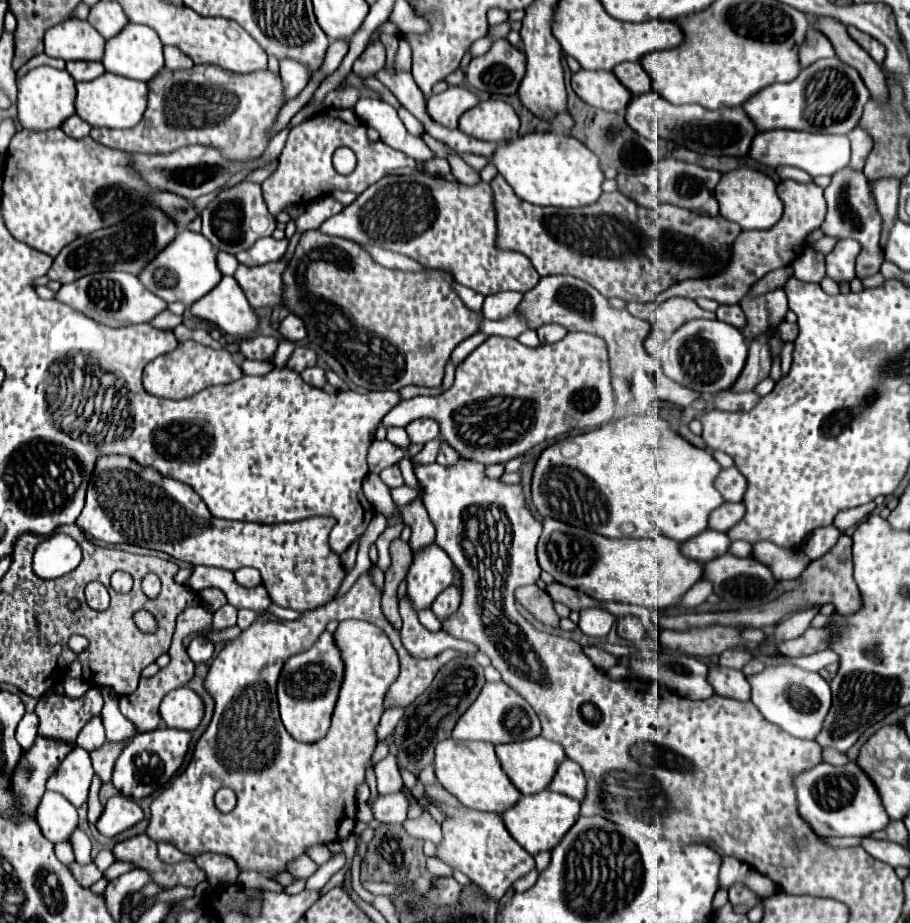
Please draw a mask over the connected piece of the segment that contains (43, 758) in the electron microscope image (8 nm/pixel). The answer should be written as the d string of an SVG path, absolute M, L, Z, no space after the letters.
M38 737L32 745L32 751L24 751L24 767L16 773L16 793L20 795L22 809L26 813L34 813L44 791L46 791L46 779L56 771L56 767L62 763L64 755L68 755L72 747L66 743L56 743L44 737Z

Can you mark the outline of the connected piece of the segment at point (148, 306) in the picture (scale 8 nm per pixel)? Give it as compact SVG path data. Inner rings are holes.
M106 271L106 273L92 273L86 277L80 277L78 281L66 283L56 293L56 299L62 303L68 303L76 311L82 311L90 319L120 327L120 325L132 325L132 323L146 323L152 317L156 317L160 311L166 309L166 301L148 291L142 281L136 275L120 273L120 271Z

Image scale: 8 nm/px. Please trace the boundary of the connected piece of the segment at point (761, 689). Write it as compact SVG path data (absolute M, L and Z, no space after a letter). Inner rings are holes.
M778 665L766 667L762 673L748 677L748 681L752 685L752 703L764 715L764 719L798 739L814 741L818 737L832 705L832 691L826 679L822 679L818 673L810 673L792 665Z

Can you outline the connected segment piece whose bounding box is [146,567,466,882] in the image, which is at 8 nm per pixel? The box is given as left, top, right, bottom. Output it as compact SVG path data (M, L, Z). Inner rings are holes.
M194 567L194 573L186 583L198 587L198 591L207 587L222 589L224 595L228 597L229 604L234 605L238 610L254 609L258 613L258 617L234 641L228 641L222 647L222 651L214 657L214 663L210 665L210 671L206 677L206 689L214 695L214 701L216 701L214 717L212 717L208 729L204 731L204 735L200 737L200 741L196 743L192 761L188 763L184 773L180 777L176 777L170 783L170 787L166 787L152 801L152 805L150 805L152 815L150 815L146 835L154 843L172 843L176 849L180 849L188 855L202 855L202 853L210 851L210 853L220 853L220 855L232 857L238 863L240 871L256 871L275 882L276 875L286 873L288 865L294 859L306 855L308 847L342 841L344 825L346 825L346 837L352 835L354 825L356 825L356 789L358 789L358 785L366 783L366 769L374 769L372 755L374 755L374 749L378 743L376 727L384 713L386 693L388 693L386 709L392 705L410 705L416 697L420 697L430 687L436 673L448 661L452 661L456 657L466 657L466 653L456 651L456 649L446 649L440 655L430 657L430 659L412 657L402 645L400 631L394 629L382 613L382 605L380 605L382 589L376 587L370 569L356 579L356 583L350 587L350 591L346 595L336 597L318 609L300 613L300 619L296 619L296 621L276 619L268 611L268 607L272 605L272 599L268 595L266 587L262 583L256 587L250 587L250 589L242 587L236 583L232 571L216 569L216 567ZM333 620L340 622L336 633L338 633L338 645L340 645L344 661L346 661L346 677L344 677L344 685L340 689L340 699L336 703L336 711L332 715L332 727L330 727L328 735L320 743L304 745L304 743L292 739L280 721L278 701L276 701L276 685L278 685L278 677L280 677L284 663L292 655L298 655L298 653L310 649L310 643L316 643L320 633L326 631L326 623ZM220 787L230 787L238 795L238 805L228 815L218 811L214 805L214 793Z

